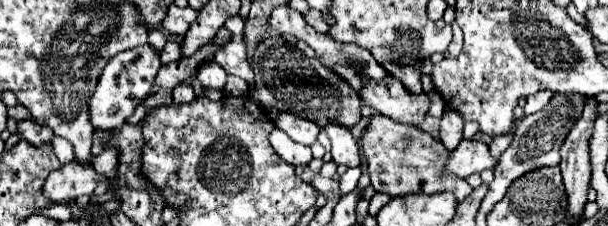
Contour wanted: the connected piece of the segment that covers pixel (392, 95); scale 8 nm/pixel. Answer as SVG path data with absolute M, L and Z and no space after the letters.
M393 76L365 82L365 86L361 86L359 98L365 104L373 106L383 116L393 118L395 122L413 124L413 126L417 126L423 120L429 108L429 98L425 94L419 94L419 96L411 94Z

